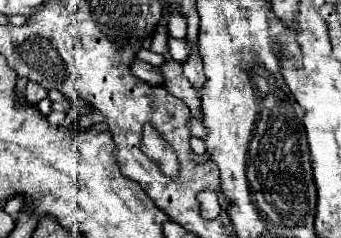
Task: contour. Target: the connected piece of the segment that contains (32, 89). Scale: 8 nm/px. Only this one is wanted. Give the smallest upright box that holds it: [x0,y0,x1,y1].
[24,81,48,105]

